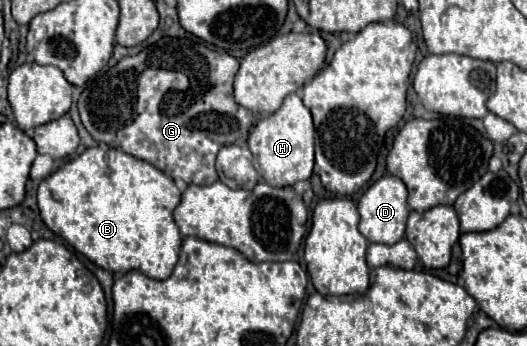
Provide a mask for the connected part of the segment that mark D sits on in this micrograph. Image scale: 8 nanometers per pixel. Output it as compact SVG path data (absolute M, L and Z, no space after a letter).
M386 174L380 180L376 180L360 198L358 212L360 212L360 232L368 242L380 242L380 244L396 244L404 238L406 220L408 220L408 202L406 202L406 186L400 178Z

